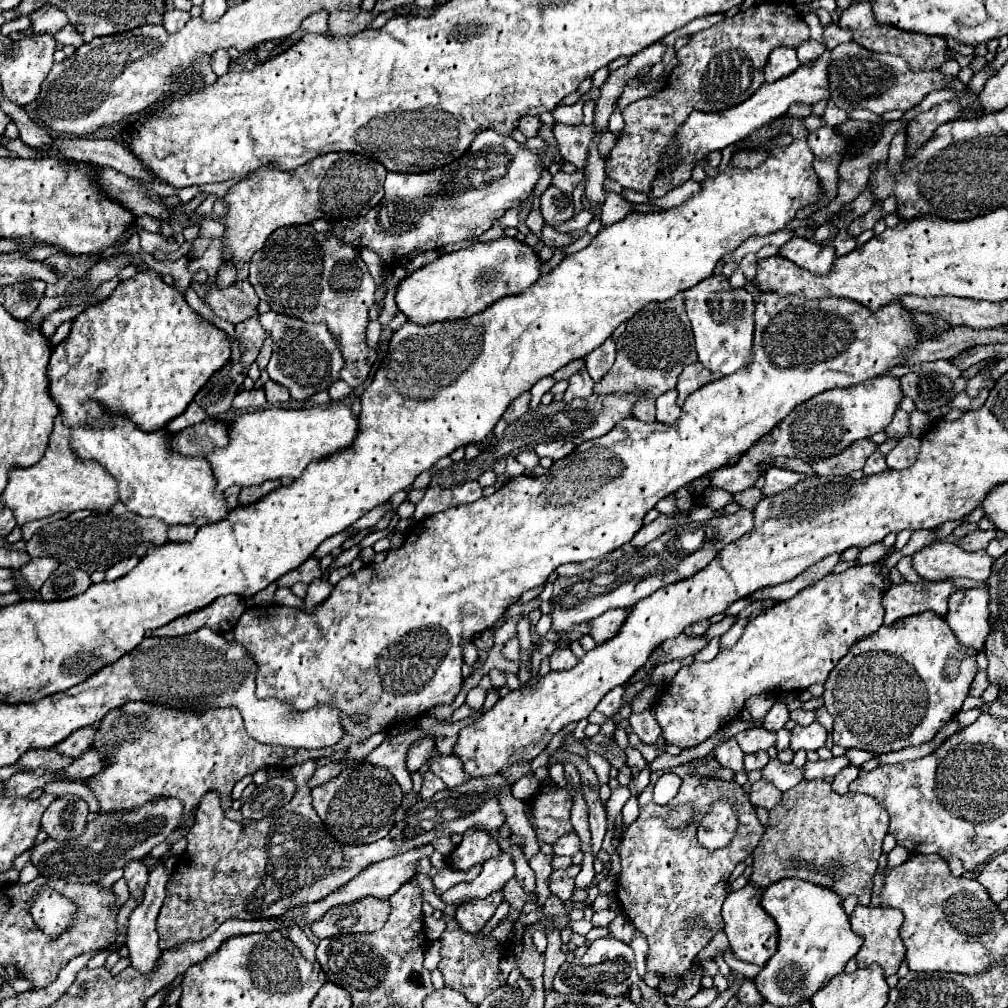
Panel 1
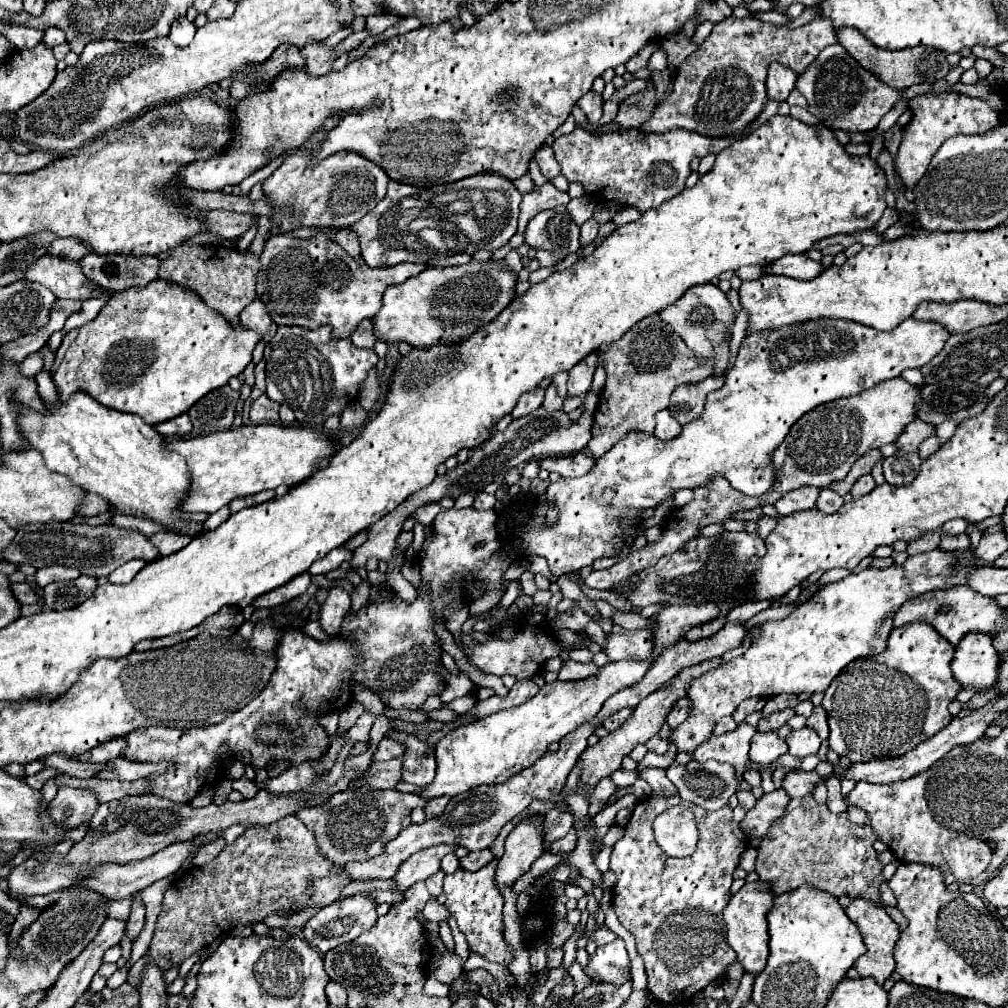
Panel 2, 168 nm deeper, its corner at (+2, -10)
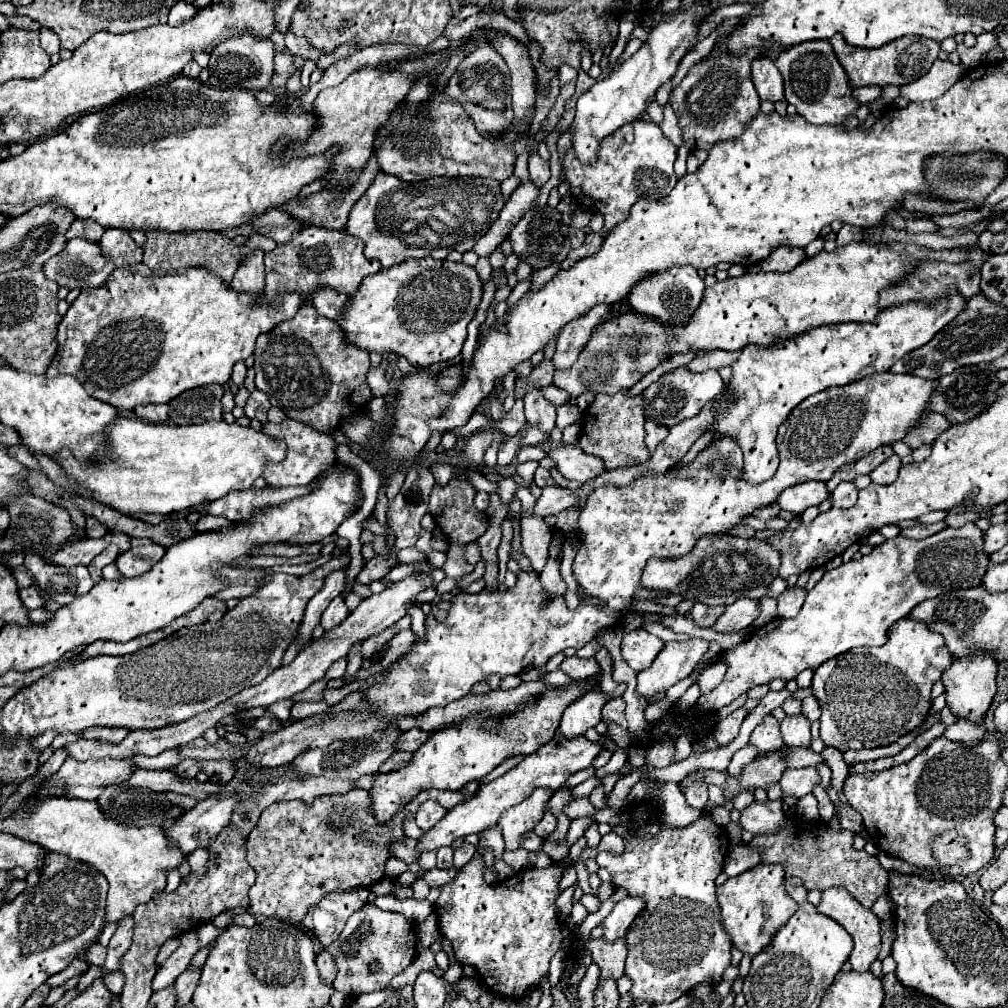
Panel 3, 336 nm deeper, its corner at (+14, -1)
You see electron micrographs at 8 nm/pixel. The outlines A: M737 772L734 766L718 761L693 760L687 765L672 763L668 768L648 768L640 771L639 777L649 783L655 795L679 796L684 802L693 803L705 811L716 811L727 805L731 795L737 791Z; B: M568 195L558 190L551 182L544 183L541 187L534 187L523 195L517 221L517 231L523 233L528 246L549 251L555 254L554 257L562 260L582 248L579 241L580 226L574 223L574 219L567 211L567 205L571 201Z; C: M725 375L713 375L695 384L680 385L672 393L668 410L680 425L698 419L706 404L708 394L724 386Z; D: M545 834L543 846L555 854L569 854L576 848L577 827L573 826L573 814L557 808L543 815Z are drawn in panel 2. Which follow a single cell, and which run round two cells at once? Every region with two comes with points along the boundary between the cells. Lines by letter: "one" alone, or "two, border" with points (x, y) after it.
A: two, border (665, 769), (665, 775), (675, 786), (679, 795)
B: two, border (566, 206), (560, 204), (546, 210), (540, 210), (526, 224), (523, 232)
C: one
D: two, border (573, 827), (550, 846), (551, 850)

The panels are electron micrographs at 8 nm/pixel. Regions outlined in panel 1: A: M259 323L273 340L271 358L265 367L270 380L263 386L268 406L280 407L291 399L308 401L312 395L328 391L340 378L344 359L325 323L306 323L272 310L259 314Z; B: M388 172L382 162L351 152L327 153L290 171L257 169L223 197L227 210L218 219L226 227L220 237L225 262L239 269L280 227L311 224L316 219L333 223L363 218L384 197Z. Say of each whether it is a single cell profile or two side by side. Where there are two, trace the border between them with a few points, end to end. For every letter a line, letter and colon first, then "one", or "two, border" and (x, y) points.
A: two, border (270, 380), (281, 384), (291, 398)
B: one

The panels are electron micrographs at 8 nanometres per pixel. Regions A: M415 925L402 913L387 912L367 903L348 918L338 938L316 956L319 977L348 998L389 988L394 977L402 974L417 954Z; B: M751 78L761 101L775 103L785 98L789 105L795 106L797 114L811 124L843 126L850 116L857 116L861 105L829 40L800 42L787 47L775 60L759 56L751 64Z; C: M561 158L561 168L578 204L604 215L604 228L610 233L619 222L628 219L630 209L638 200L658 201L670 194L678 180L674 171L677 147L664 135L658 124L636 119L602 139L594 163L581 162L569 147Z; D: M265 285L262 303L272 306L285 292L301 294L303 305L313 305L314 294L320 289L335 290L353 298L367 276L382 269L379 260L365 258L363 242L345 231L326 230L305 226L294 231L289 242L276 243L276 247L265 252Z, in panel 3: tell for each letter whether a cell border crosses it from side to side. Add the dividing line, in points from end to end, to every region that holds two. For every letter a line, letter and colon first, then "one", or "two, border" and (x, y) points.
A: two, border (324, 949), (333, 957), (336, 966), (336, 974), (331, 985)
B: two, border (773, 60), (783, 79), (785, 97)
C: one
D: one

